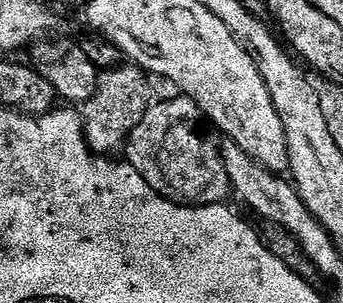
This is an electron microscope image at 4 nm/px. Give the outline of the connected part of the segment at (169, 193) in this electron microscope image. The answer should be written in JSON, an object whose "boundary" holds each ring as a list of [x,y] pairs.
{"boundary":[[[183,95],[178,99],[171,101],[155,100],[151,104],[150,109],[144,115],[144,119],[140,119],[140,123],[130,133],[130,138],[126,141],[124,150],[125,160],[136,171],[140,171],[140,175],[144,175],[144,179],[149,183],[161,197],[168,198],[169,201],[175,201],[177,205],[221,205],[227,200],[226,196],[231,196],[230,180],[228,179],[228,171],[226,170],[226,160],[222,157],[223,142],[220,140],[219,134],[215,132],[206,116],[200,111],[200,107],[194,104],[189,97]]]}

